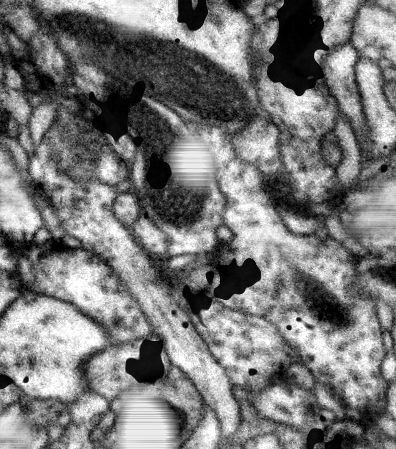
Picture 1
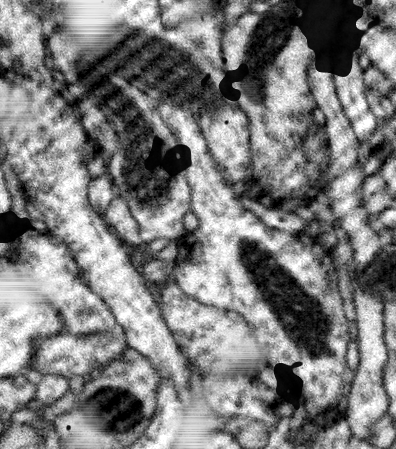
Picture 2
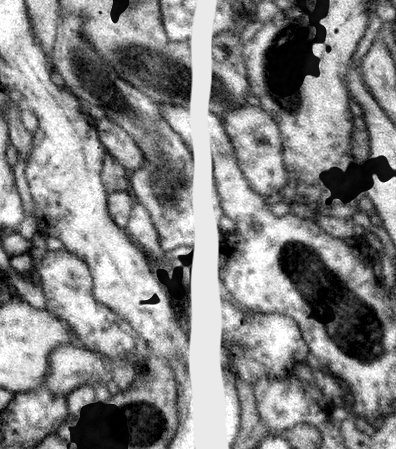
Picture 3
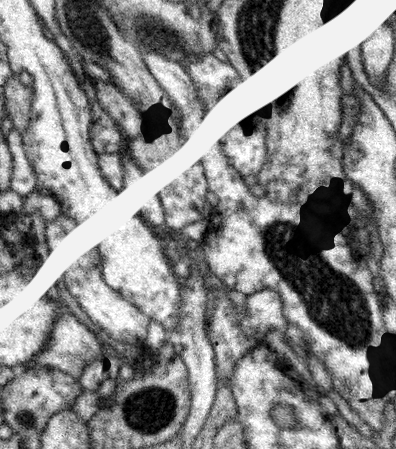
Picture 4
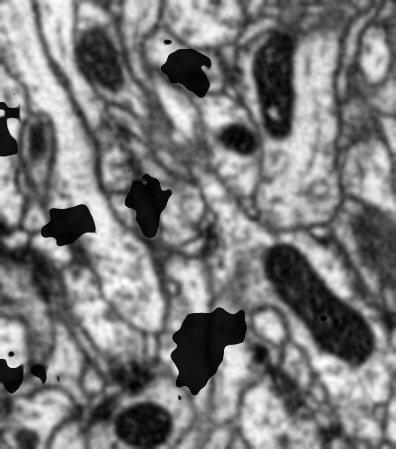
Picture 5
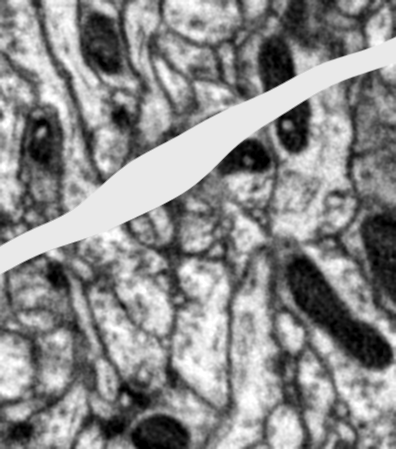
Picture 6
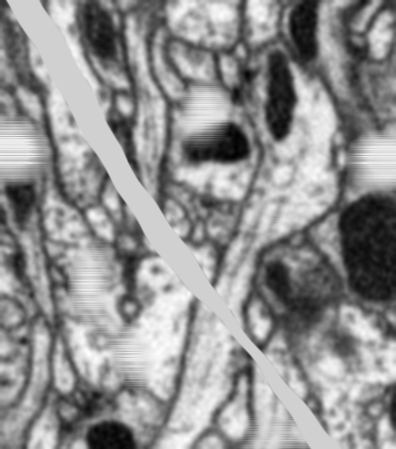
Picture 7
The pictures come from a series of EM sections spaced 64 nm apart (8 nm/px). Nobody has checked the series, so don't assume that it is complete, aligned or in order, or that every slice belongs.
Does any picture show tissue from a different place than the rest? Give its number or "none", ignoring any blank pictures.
none

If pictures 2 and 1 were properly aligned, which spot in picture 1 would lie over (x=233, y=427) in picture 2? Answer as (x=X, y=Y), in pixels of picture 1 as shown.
(x=272, y=433)

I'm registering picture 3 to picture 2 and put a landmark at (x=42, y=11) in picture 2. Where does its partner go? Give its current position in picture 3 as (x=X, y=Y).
(x=46, y=28)

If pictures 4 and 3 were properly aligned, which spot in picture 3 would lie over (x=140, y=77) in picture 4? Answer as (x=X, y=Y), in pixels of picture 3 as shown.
(x=147, y=119)

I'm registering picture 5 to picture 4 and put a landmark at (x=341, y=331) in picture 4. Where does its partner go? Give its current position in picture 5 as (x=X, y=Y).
(x=342, y=352)

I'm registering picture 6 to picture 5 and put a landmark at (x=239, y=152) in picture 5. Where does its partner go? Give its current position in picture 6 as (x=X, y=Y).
(x=257, y=166)

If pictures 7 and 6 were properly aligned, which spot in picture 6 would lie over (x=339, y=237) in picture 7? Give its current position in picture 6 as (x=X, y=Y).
(x=359, y=245)

